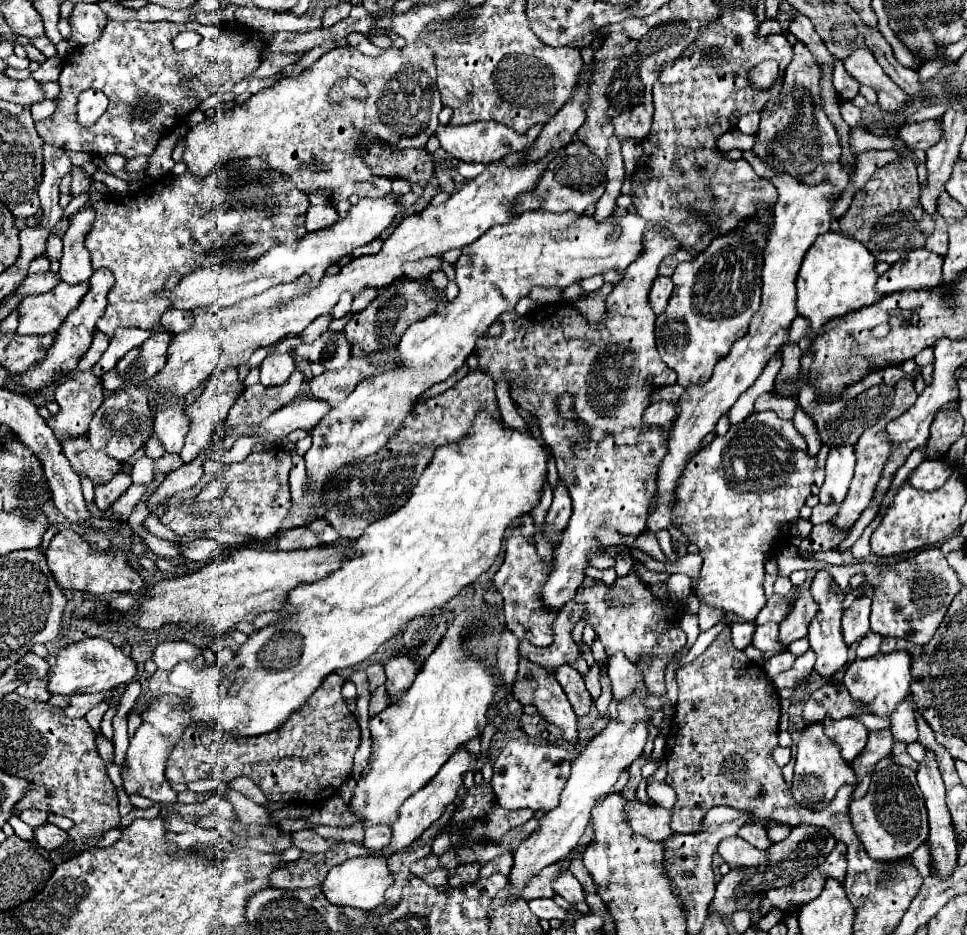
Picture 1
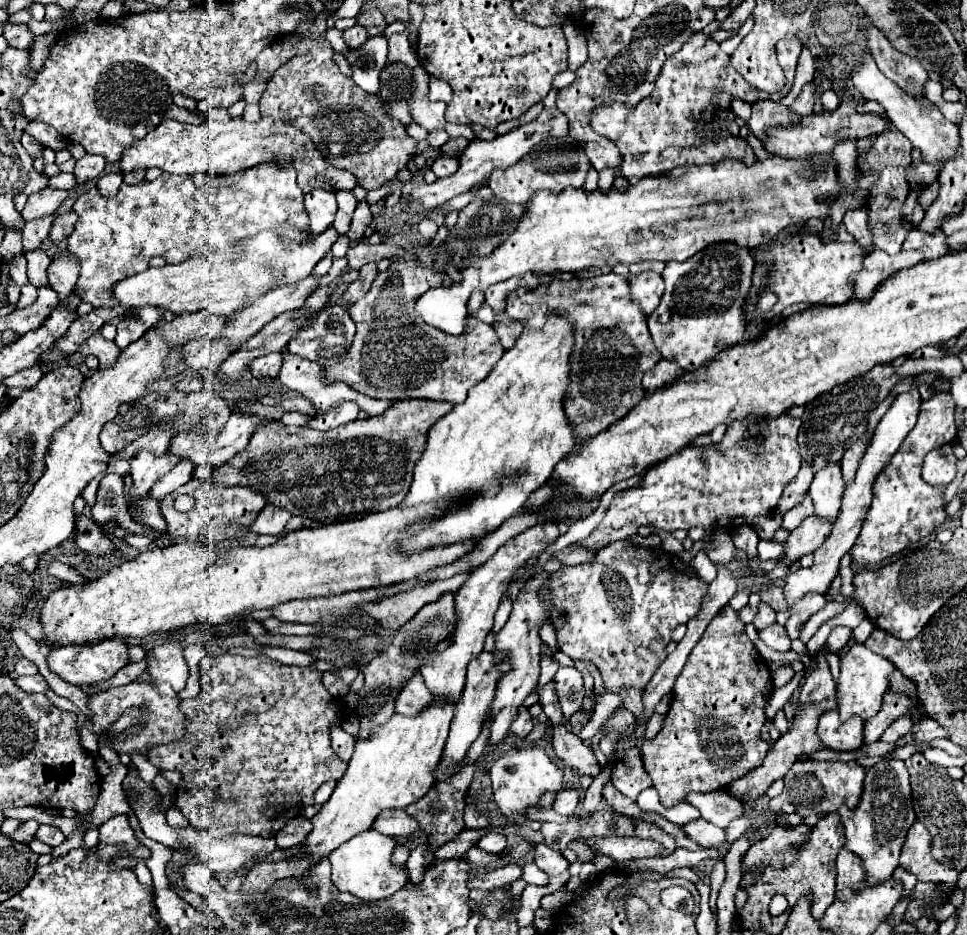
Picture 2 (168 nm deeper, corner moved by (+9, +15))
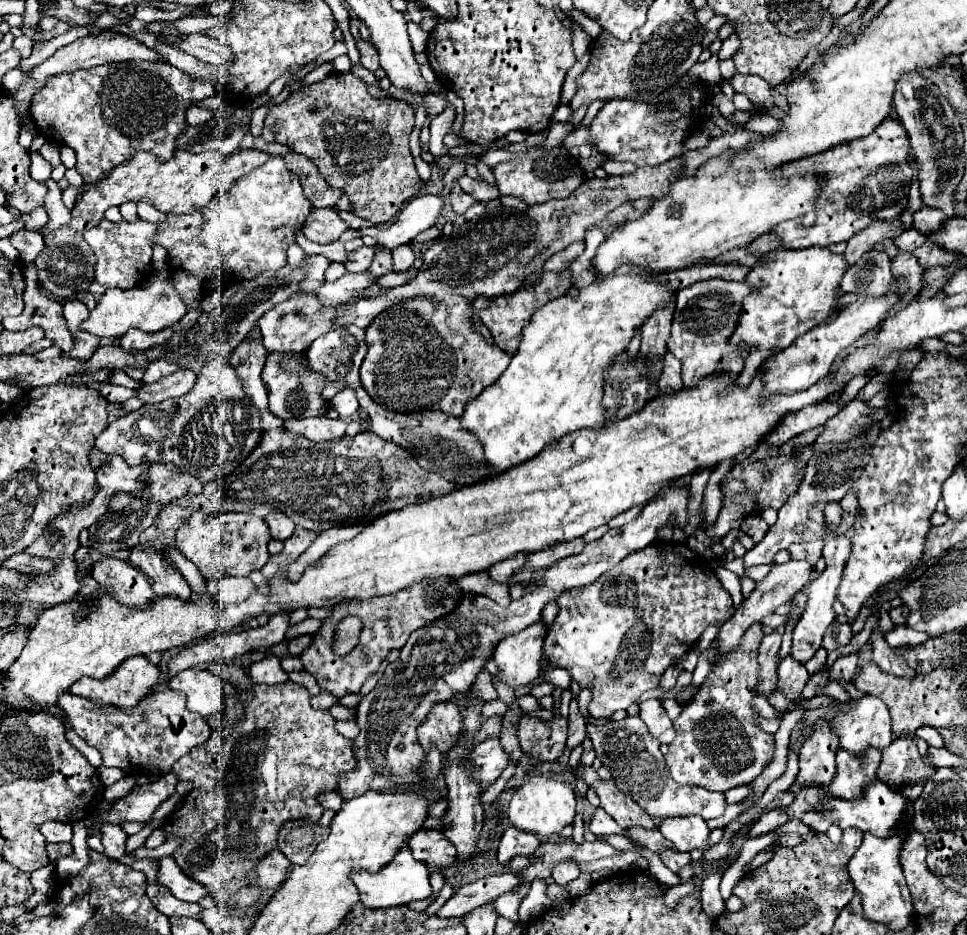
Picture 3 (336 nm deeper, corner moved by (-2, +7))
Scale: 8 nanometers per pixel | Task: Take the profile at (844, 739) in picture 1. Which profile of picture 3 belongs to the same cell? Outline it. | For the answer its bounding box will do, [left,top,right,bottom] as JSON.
[826,749,880,799]

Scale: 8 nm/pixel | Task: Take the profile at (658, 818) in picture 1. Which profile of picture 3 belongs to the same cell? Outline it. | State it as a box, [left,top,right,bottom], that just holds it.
[660,849,690,873]

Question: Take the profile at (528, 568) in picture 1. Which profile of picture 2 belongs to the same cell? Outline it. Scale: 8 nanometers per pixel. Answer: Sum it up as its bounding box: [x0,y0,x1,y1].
[539,657,559,687]

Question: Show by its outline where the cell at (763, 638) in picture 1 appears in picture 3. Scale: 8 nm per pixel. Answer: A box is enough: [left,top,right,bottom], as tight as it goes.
[778,655,810,701]

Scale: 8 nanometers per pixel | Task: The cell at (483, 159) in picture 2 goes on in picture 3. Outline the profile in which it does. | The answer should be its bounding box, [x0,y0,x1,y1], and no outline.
[376,195,444,249]

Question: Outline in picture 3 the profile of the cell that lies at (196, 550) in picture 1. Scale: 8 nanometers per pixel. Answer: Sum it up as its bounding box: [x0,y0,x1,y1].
[108,493,134,513]

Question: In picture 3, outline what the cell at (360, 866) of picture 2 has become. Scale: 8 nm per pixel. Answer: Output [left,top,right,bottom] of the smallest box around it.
[350,849,432,909]

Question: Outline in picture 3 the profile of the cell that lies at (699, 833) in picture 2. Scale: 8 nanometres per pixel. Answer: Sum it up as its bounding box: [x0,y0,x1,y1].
[660,817,710,851]

